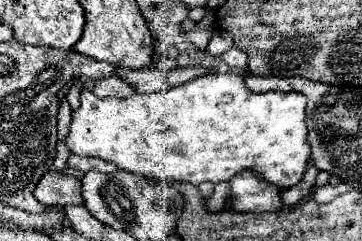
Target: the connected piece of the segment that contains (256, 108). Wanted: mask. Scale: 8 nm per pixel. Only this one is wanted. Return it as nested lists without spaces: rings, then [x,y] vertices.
[[[234,72],[204,74],[176,88],[134,94],[130,98],[96,98],[90,90],[82,90],[82,104],[72,114],[66,144],[74,154],[96,156],[118,168],[158,180],[180,180],[190,184],[228,182],[232,174],[252,170],[260,180],[276,188],[296,186],[310,162],[310,144],[306,140],[304,122],[306,98],[298,92],[262,92],[256,94],[244,86],[244,78]]]

